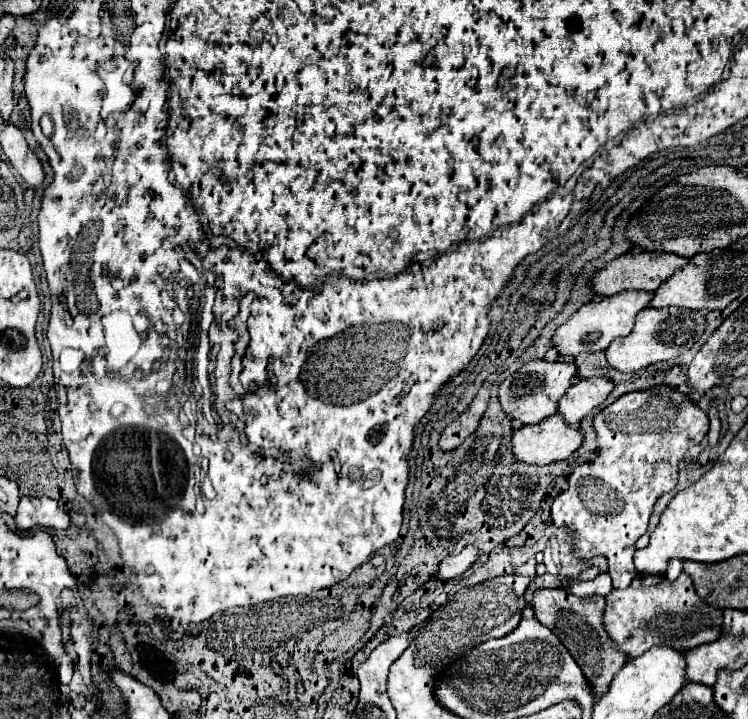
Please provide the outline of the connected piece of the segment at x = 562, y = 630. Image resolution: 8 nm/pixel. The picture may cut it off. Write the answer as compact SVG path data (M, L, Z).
M544 588L534 592L532 608L534 608L534 616L552 632L556 632L556 636L568 648L576 664L580 664L584 678L592 684L594 700L604 696L604 692L608 692L608 684L612 682L616 672L620 672L620 668L626 664L628 658L624 652L616 648L616 644L612 644L612 638L604 632L604 622L602 622L604 598L602 596L578 598L572 592L566 592L564 588Z

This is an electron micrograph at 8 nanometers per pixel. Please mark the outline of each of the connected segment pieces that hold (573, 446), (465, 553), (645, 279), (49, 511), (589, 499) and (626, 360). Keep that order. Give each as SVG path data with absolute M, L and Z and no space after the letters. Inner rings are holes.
M554 414L546 418L544 422L536 426L522 426L520 430L514 432L512 436L512 446L514 446L514 456L520 462L526 464L550 464L550 462L562 462L570 458L580 446L584 444L584 434L580 432L578 426L572 426L564 420L564 416Z
M466 546L460 554L454 554L454 556L448 556L446 560L442 560L436 576L440 580L450 580L450 578L462 576L478 560L478 554L480 554L478 546Z
M630 252L630 254L622 254L616 260L612 260L610 264L606 264L606 268L594 278L592 288L594 288L596 296L612 296L612 294L618 294L622 290L654 292L664 280L668 280L668 276L672 276L672 272L676 272L684 264L688 264L688 258L680 258L680 256L668 254L668 252Z
M24 496L18 506L16 522L22 530L36 530L36 528L66 530L70 526L70 516L52 498Z
M656 386L656 390L620 396L594 418L594 428L598 432L598 456L594 462L574 468L568 478L568 488L552 504L550 522L558 528L570 530L576 558L590 560L594 556L606 556L614 588L628 588L638 574L632 562L634 544L648 530L648 520L656 500L676 486L678 464L686 450L700 444L708 434L708 416L676 388Z
M646 308L638 314L634 330L626 338L616 338L608 350L608 364L620 372L638 372L646 366L678 358L686 350L690 350L706 330L706 316L688 308Z

